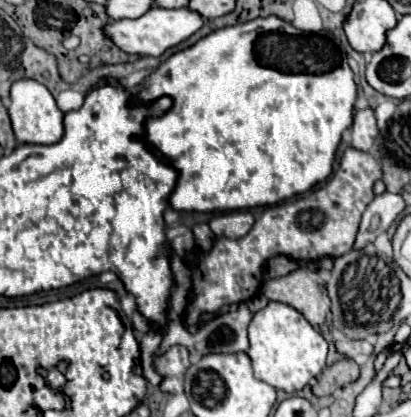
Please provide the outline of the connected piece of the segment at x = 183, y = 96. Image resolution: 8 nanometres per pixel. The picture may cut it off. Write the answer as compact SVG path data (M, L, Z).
M264 17L264 19L252 19L246 23L218 29L218 31L206 35L204 39L200 39L198 43L194 43L192 47L174 53L170 59L160 63L152 73L148 73L142 79L138 93L132 97L132 103L148 105L148 103L158 101L160 97L170 97L174 103L162 117L148 117L144 129L146 129L150 147L158 153L158 159L166 165L172 165L178 171L178 181L170 195L170 207L174 211L214 213L214 211L238 211L238 209L274 205L274 203L280 203L294 195L300 195L328 179L332 174L334 153L338 149L342 131L346 131L352 125L356 85L352 79L352 69L346 63L346 55L332 37L320 35L320 33L298 33L298 31L292 33L292 29L286 21L282 21L278 17Z

